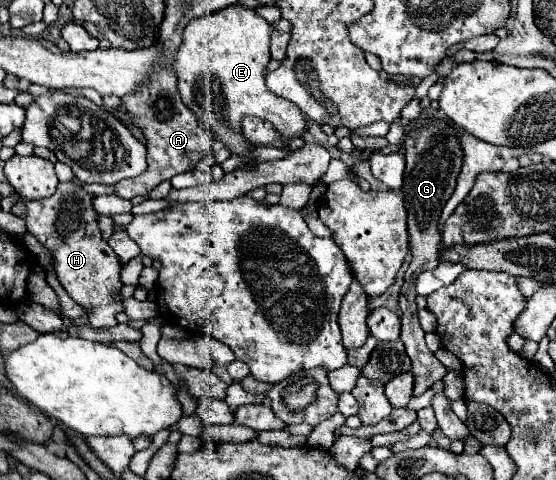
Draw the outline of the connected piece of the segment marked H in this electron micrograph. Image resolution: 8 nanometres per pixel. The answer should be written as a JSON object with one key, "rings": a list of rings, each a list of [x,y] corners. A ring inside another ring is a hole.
{"rings":[[[78,180],[58,184],[58,190],[54,196],[50,196],[46,200],[38,200],[38,202],[36,200],[26,202],[26,228],[52,254],[58,282],[64,286],[64,290],[68,292],[68,296],[72,300],[76,300],[82,308],[88,310],[90,325],[94,328],[110,328],[114,324],[118,324],[116,314],[124,312],[124,304],[118,298],[118,292],[122,288],[122,282],[120,282],[122,264],[118,262],[116,252],[102,240],[102,234],[100,234],[98,222],[96,222],[96,212],[92,208],[92,196],[84,192],[82,184]]]}

